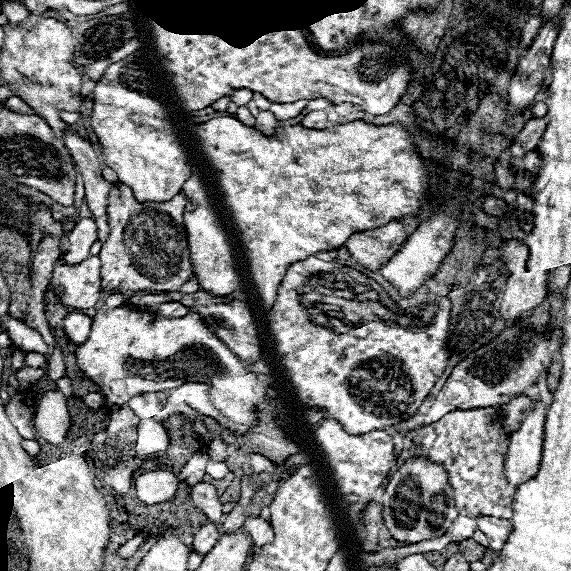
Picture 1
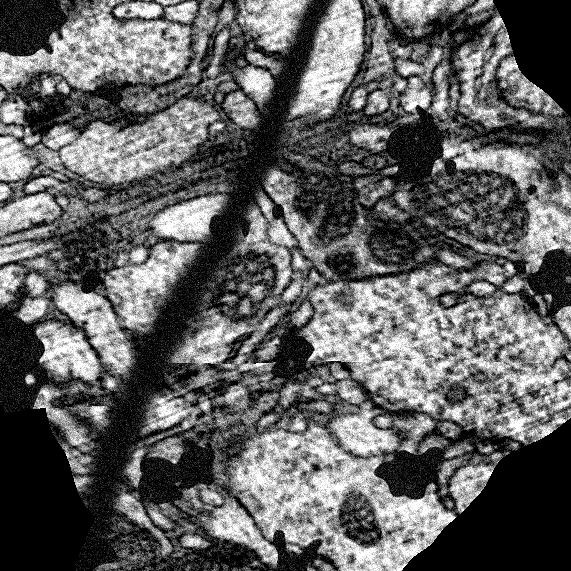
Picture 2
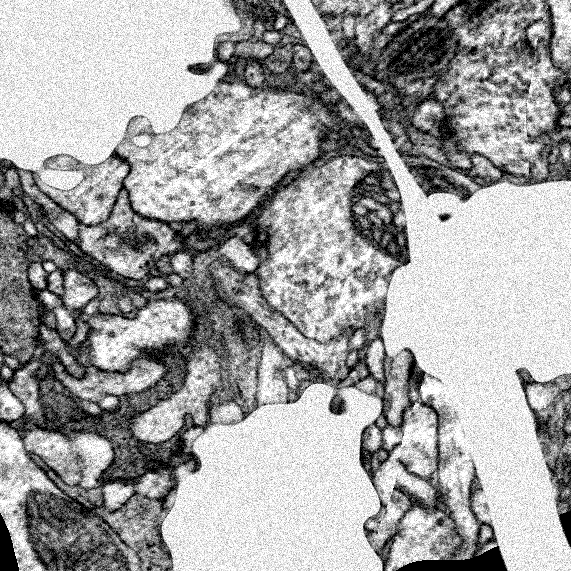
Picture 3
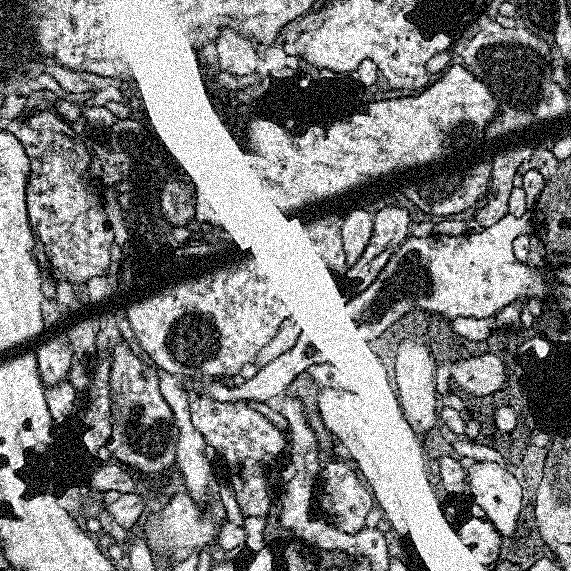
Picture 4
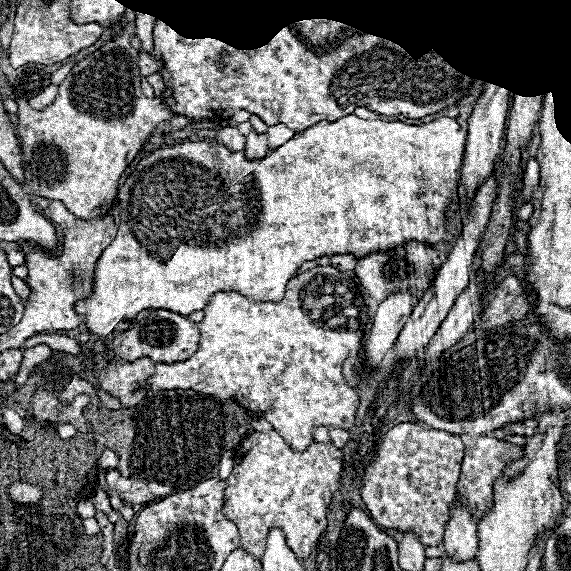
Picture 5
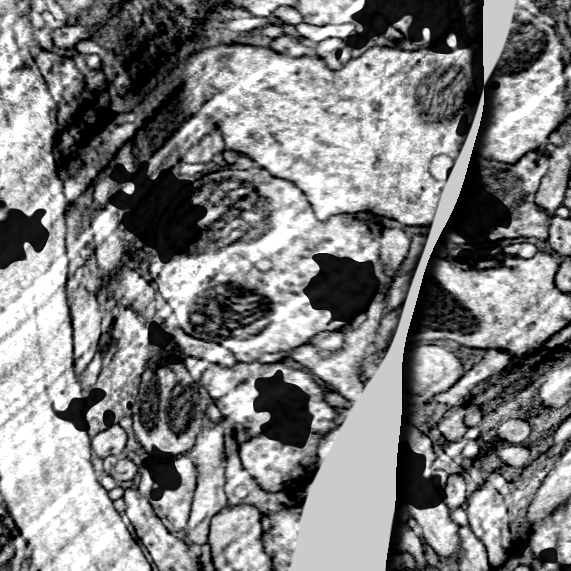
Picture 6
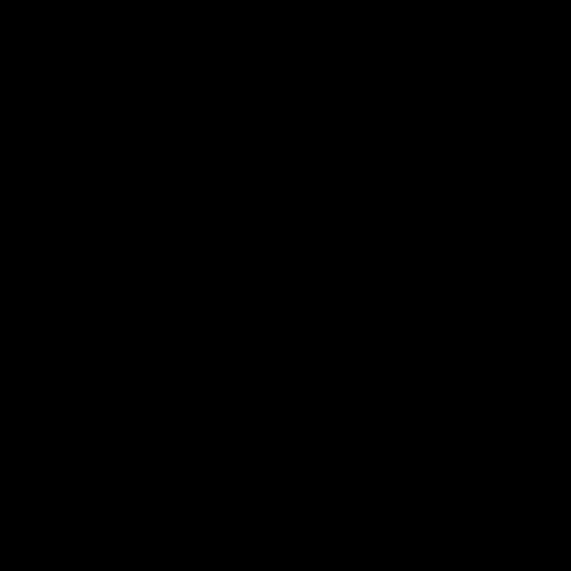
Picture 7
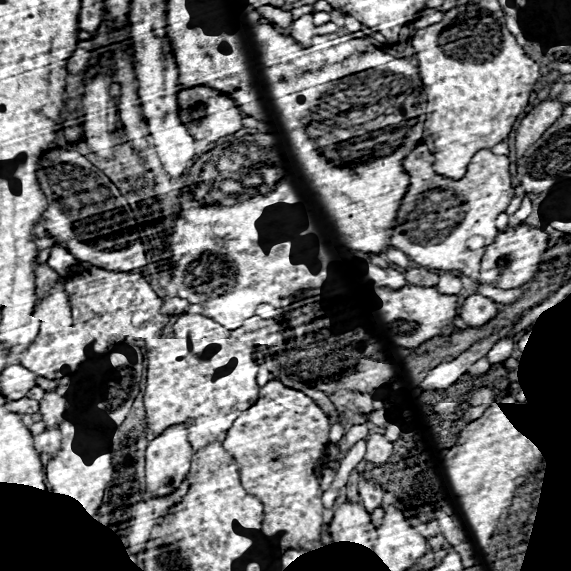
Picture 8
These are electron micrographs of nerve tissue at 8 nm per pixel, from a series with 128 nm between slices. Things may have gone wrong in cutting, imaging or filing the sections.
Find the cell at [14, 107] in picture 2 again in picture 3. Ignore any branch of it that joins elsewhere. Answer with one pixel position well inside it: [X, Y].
[118, 493]

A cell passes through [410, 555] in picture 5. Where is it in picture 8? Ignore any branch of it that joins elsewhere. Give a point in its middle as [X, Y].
[51, 408]

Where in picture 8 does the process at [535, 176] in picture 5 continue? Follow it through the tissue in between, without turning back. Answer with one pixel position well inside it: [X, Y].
[90, 20]

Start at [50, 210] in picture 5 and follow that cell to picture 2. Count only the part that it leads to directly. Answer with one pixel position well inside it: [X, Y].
[257, 83]

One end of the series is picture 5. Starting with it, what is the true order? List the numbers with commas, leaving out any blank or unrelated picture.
5, 8, 1, 6, 4, 3, 2

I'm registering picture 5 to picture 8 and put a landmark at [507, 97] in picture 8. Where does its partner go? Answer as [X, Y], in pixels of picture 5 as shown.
[47, 147]

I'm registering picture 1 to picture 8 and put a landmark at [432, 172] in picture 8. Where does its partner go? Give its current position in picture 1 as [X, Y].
[165, 207]

